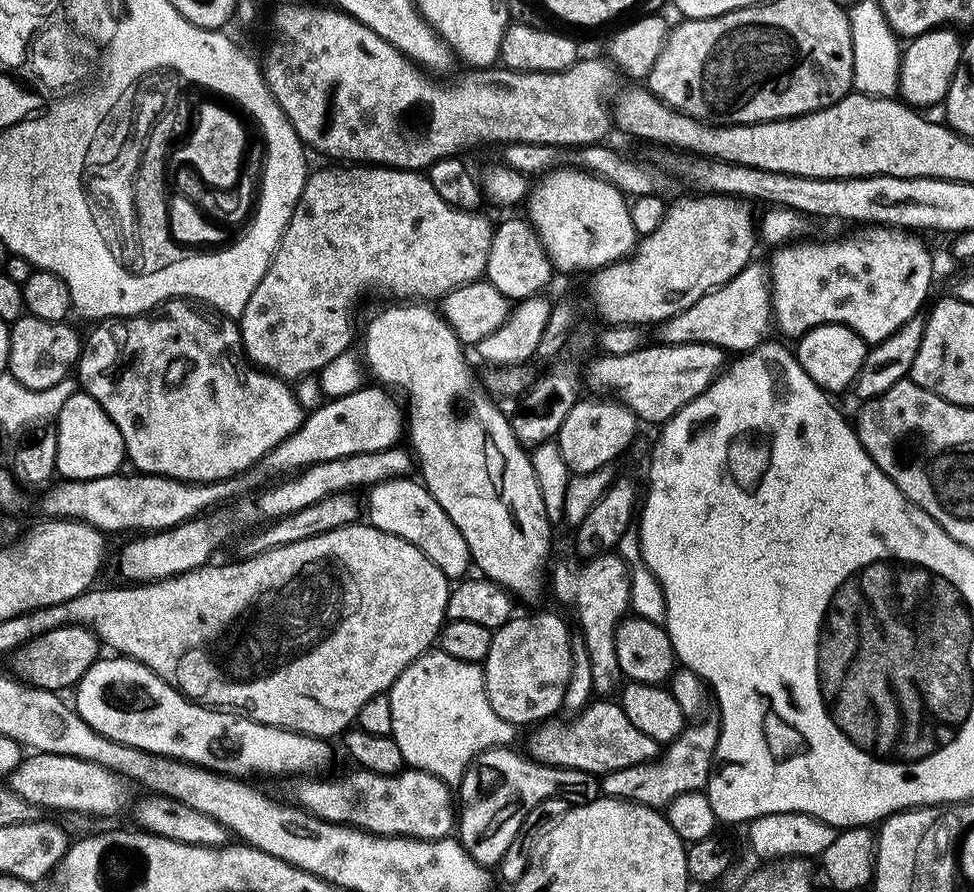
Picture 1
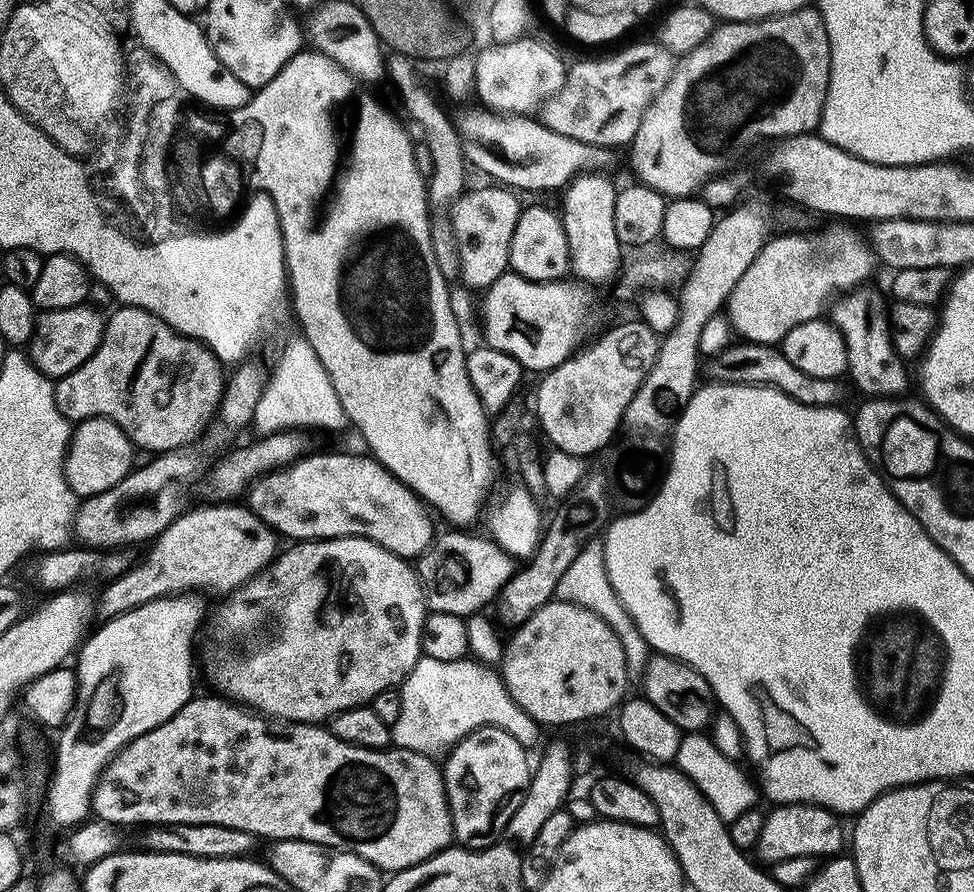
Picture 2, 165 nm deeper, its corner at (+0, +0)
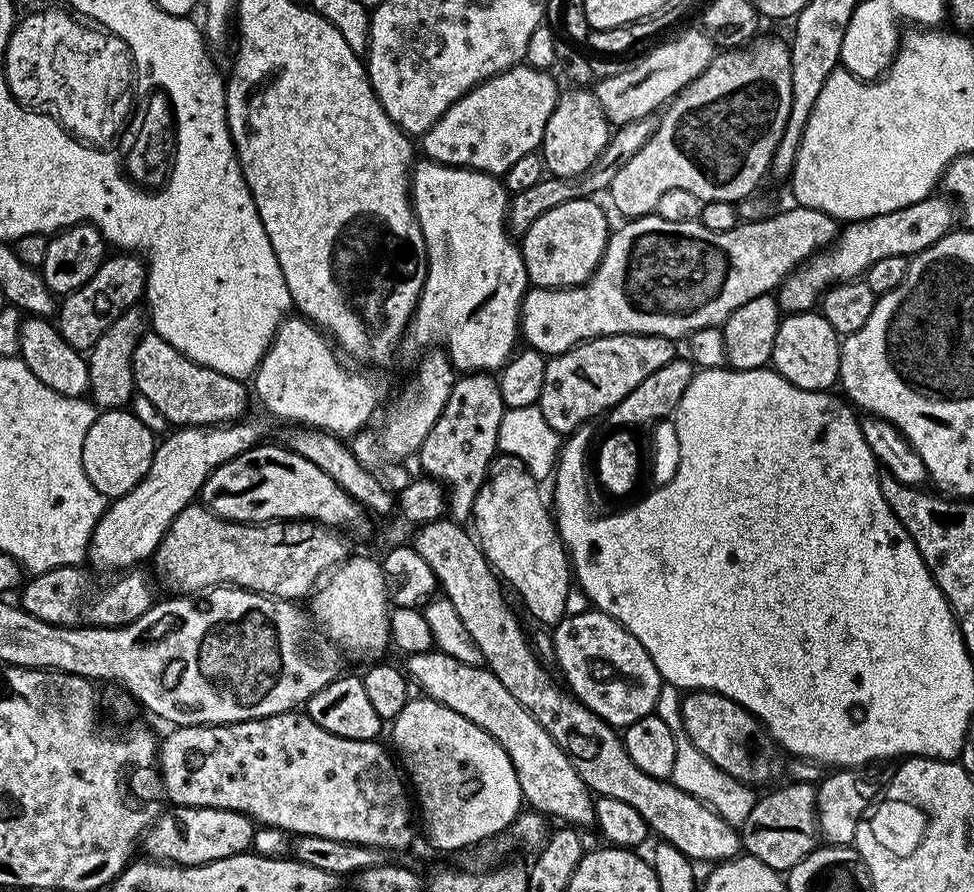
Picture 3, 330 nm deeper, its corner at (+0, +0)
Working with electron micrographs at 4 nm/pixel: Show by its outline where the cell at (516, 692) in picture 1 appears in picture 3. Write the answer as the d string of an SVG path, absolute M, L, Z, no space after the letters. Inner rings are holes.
M599 610L568 614L550 635L555 652L554 664L564 671L571 695L600 720L623 730L656 711L660 675L642 642L634 638L613 616Z

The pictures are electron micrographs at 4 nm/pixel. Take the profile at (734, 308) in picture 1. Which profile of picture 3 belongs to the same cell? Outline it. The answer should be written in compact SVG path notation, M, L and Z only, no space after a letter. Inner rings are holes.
M933 194L927 200L919 200L902 210L894 210L890 214L878 214L868 220L853 220L843 225L842 231L836 239L826 248L814 253L810 259L805 260L796 271L791 272L778 289L779 306L785 313L806 312L815 309L821 303L825 292L833 285L846 284L859 281L867 273L874 262L882 258L894 258L895 256L907 256L909 258L925 252L934 242L938 242L953 231L952 216L954 220L954 204L947 195Z

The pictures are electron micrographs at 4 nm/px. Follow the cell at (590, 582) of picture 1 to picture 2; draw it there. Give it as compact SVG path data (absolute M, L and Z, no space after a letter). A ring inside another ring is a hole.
M448 530L433 539L432 545L415 557L416 576L424 592L428 612L471 618L495 601L505 582L518 570L517 561L487 535L471 536L468 530Z

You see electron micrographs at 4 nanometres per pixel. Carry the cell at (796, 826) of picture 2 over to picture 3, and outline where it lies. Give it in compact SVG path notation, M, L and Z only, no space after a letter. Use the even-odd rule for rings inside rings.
M865 766L832 770L819 781L816 790L816 823L825 845L855 845L858 822L871 804L880 799L885 788L892 783L893 769L888 766Z

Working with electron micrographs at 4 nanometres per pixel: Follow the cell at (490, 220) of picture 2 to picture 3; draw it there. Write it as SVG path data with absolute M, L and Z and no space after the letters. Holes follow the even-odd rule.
M647 118L617 127L611 133L608 144L604 147L599 159L592 163L588 167L586 175L577 179L575 183L562 176L549 175L524 192L515 193L508 205L509 233L513 237L522 238L526 234L526 230L530 230L530 226L534 226L534 222L538 218L542 218L542 214L546 214L546 210L554 210L554 206L562 206L562 202L570 202L577 197L592 198L597 195L595 192L603 193L614 182L614 174L618 174L622 165L630 162L630 158L634 158L634 154L638 154L638 150L642 150L642 146L646 146L646 142L651 138L652 133L656 131L656 126L657 121L655 119Z

